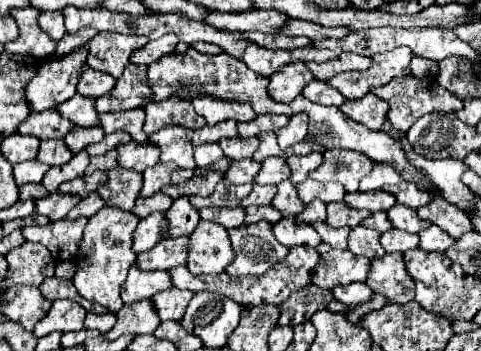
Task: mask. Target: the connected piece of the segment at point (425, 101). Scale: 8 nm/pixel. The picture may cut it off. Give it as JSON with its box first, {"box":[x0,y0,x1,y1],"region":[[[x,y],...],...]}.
{"box":[371,75,463,133],"region":[[[407,75],[407,77],[395,77],[391,79],[387,85],[383,87],[373,87],[371,93],[379,99],[385,99],[389,103],[389,113],[387,113],[387,121],[399,131],[399,133],[407,133],[407,129],[423,115],[427,113],[453,113],[459,111],[463,107],[463,101],[459,97],[455,97],[453,93],[447,93],[443,87],[439,87],[435,83],[435,77],[425,77],[425,79],[417,79],[415,75]]]}

